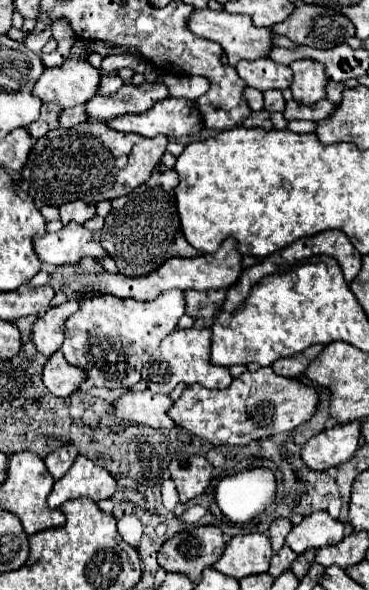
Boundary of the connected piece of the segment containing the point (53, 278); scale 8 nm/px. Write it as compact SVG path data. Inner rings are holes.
M226 239L220 243L220 249L212 255L198 255L194 259L184 259L184 257L172 257L164 261L156 271L144 277L126 277L122 273L110 273L102 267L100 261L92 257L84 257L76 265L58 265L54 273L50 273L48 285L54 289L54 299L50 301L52 305L60 305L66 301L84 301L94 295L114 295L114 297L130 297L138 301L152 301L158 297L158 293L168 291L168 289L196 289L196 291L210 291L210 289L228 289L232 283L236 283L236 277L242 273L242 259L236 249L236 241Z

